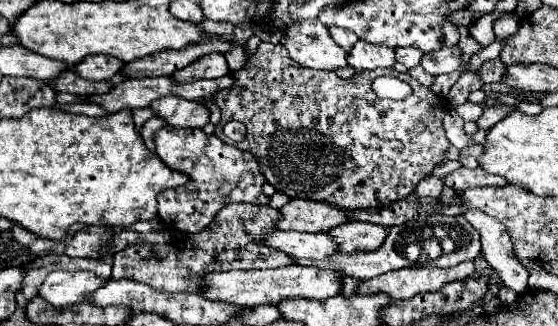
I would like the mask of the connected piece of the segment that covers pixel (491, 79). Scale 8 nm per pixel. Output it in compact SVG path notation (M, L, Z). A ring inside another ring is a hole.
M500 59L484 63L484 65L480 67L482 81L484 81L484 83L500 83L502 77L504 77L504 69L506 69L506 65L504 65Z

